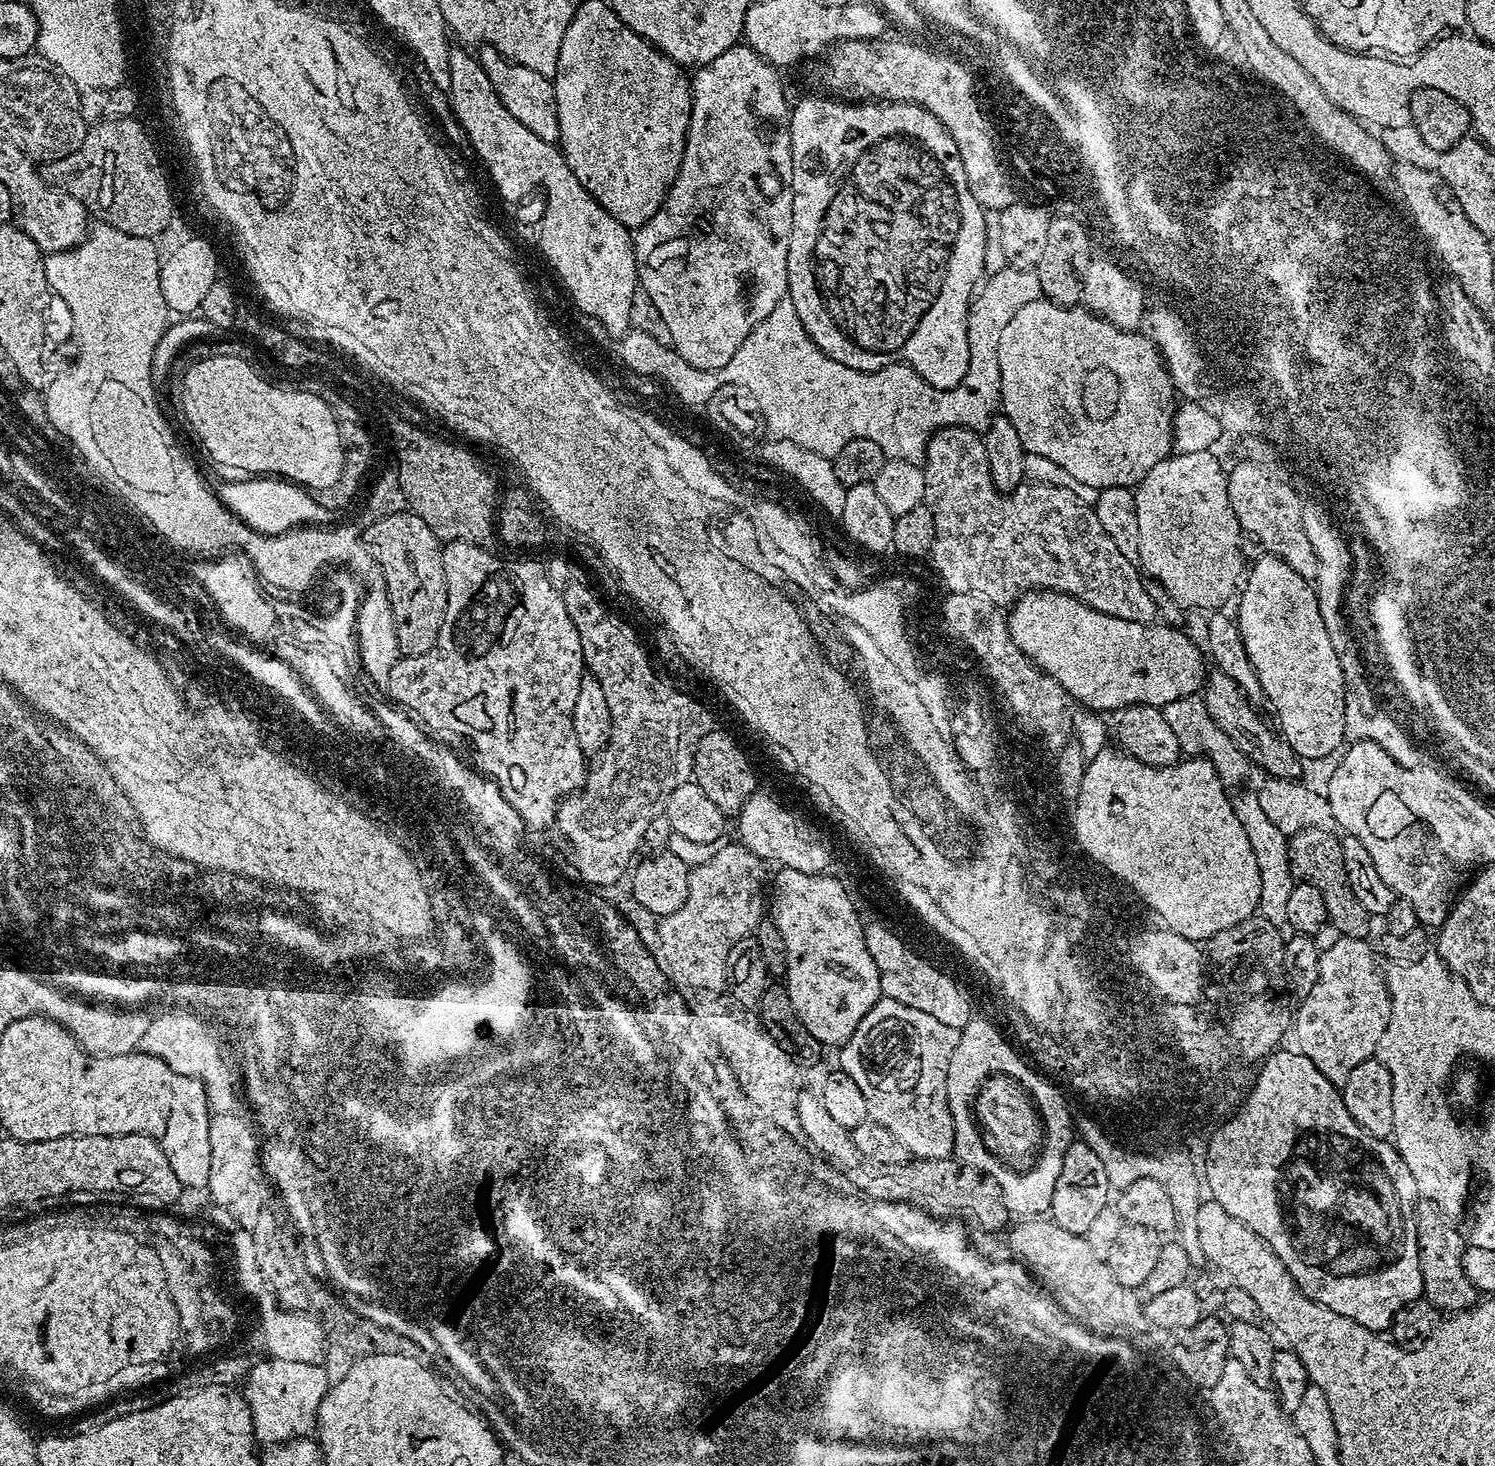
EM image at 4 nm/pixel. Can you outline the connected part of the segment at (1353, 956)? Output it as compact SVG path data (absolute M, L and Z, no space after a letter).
M1341 936L1330 950L1320 954L1320 976L1307 989L1304 1005L1294 1012L1294 1036L1298 1050L1331 1084L1342 1086L1346 1078L1354 1071L1354 1066L1362 1066L1362 1062L1373 1059L1377 1055L1382 1034L1386 1034L1386 1026L1392 1014L1392 995L1388 993L1388 982L1385 973L1376 965L1376 956L1368 945L1367 939L1359 940L1349 936Z

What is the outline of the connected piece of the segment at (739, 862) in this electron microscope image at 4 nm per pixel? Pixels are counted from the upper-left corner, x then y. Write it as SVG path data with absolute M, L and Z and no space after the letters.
M735 842L729 848L716 852L701 868L691 869L691 888L686 902L674 914L663 917L660 924L662 960L673 973L677 972L686 983L700 992L720 992L730 984L730 965L738 945L760 924L764 916L764 883L768 872L759 855Z

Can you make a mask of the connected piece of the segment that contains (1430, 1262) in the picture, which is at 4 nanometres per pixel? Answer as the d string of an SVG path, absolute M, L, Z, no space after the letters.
M1422 1198L1416 1203L1414 1210L1414 1226L1418 1244L1418 1266L1422 1270L1423 1299L1430 1301L1441 1313L1461 1312L1476 1303L1478 1293L1470 1278L1466 1278L1466 1270L1462 1270L1462 1258L1466 1240L1448 1221L1445 1209L1432 1198Z

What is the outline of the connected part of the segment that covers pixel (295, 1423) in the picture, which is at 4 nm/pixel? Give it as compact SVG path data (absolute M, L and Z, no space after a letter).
M261 1359L250 1370L242 1391L252 1411L252 1423L257 1441L279 1443L291 1440L293 1437L307 1437L317 1427L316 1415L320 1409L322 1398L328 1392L330 1379L323 1363L296 1362L294 1360Z

